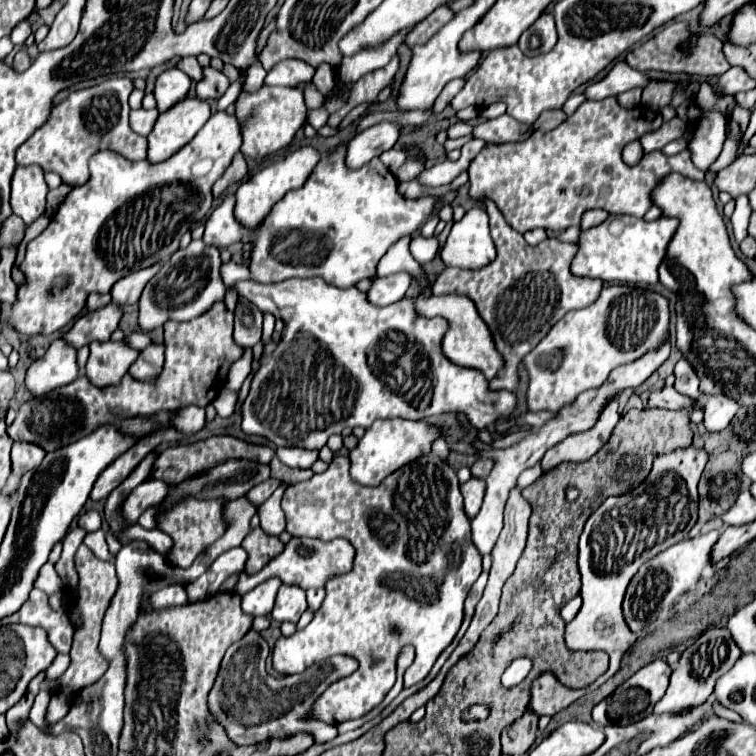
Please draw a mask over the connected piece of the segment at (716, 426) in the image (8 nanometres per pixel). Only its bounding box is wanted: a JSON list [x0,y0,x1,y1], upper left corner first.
[705,397,739,431]

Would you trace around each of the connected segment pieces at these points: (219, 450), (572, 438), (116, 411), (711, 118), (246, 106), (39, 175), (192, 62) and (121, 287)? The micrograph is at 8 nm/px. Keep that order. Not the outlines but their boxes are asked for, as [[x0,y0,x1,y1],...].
[[151,435,275,485],[543,401,621,471],[7,301,243,451],[689,111,727,171],[235,85,307,159],[11,165,47,225],[177,57,203,81],[111,265,159,305]]

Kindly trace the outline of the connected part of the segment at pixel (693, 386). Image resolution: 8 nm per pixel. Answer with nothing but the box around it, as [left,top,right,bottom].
[673,357,699,399]

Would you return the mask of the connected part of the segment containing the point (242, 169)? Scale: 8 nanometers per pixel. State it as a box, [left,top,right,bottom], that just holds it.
[213,153,247,199]

